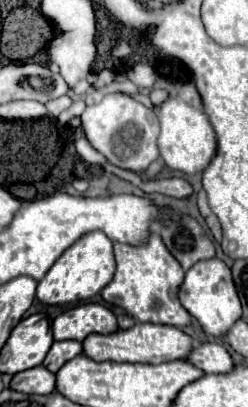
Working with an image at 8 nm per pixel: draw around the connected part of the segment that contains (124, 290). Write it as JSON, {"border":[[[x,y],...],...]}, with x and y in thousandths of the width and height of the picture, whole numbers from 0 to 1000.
{"border":[[[613,572],[597,597],[565,607],[460,597],[460,622],[468,622],[468,671],[460,686],[411,715],[419,740],[492,754],[516,774],[532,774],[565,794],[605,789],[702,803],[766,799],[774,779],[718,735],[718,710],[742,690],[742,661],[661,607],[645,577]]]}

